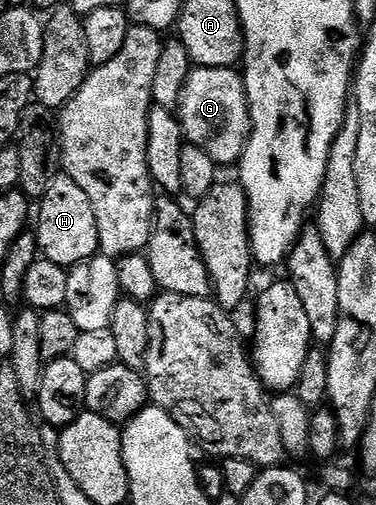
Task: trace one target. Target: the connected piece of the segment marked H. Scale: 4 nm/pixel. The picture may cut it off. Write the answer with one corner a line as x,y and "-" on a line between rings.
57,175
50,183
44,197
39,198
40,222
34,226
36,242
40,245
43,260
71,267
89,261
100,253
98,223
94,219
94,207
86,199
86,191
66,175

